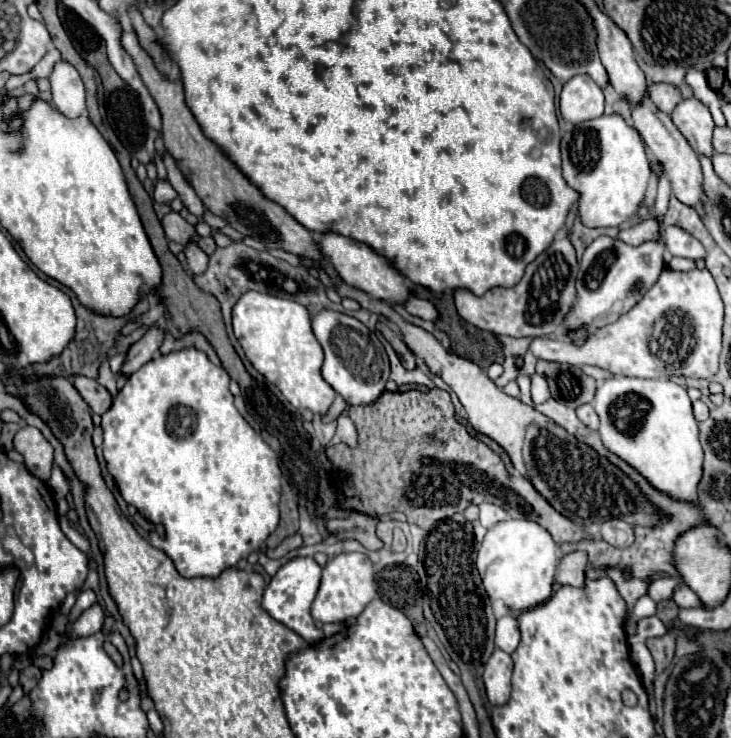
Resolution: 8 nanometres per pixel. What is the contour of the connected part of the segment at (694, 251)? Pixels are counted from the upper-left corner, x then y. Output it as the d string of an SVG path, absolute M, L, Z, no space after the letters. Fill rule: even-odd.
M665 226L663 240L665 240L667 250L669 250L673 256L689 258L689 260L705 258L705 248L703 248L703 244L701 244L697 238L693 238L691 234L687 234L685 230L677 228L677 226Z

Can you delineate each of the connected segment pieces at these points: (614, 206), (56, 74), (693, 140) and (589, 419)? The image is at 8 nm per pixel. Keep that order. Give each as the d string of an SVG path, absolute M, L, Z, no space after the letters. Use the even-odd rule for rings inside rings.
M599 116L587 122L581 122L573 126L573 130L565 132L561 140L561 156L563 156L563 172L565 172L565 182L579 192L579 218L583 226L587 228L607 228L607 226L619 226L625 220L633 218L639 204L645 198L649 180L651 180L651 170L649 170L649 160L645 154L643 140L639 132L619 116Z
M65 60L57 62L53 66L49 82L51 82L53 104L57 106L59 112L63 112L69 118L77 118L87 112L85 88L83 88L81 76L69 62L65 62Z
M693 96L687 100L681 100L671 112L671 118L697 154L713 156L711 134L715 124L713 124L711 112L707 110L707 106L703 106L703 102L699 102Z
M591 404L579 406L579 408L577 408L577 416L579 416L579 420L581 420L585 426L589 426L591 430L597 430L597 428L599 428L599 418L597 418L597 414L595 414L595 410L593 410Z

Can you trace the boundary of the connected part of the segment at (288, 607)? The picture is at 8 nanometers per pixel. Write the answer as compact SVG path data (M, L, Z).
M297 556L277 570L277 574L271 578L263 594L263 608L267 610L267 614L277 622L281 622L283 626L291 628L293 632L297 632L307 644L317 644L323 640L323 632L315 628L315 620L311 618L311 612L309 612L311 602L319 588L319 580L321 580L319 564L313 558Z

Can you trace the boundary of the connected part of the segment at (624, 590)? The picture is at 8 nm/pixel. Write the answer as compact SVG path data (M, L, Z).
M589 567L586 571L586 577L594 580L603 577L611 578L611 580L617 584L619 594L625 598L625 602L627 602L627 606L629 606L629 612L631 612L633 604L635 604L643 594L647 594L647 586L649 586L649 584L647 584L645 580L641 580L641 578L625 580L619 570L600 570Z

